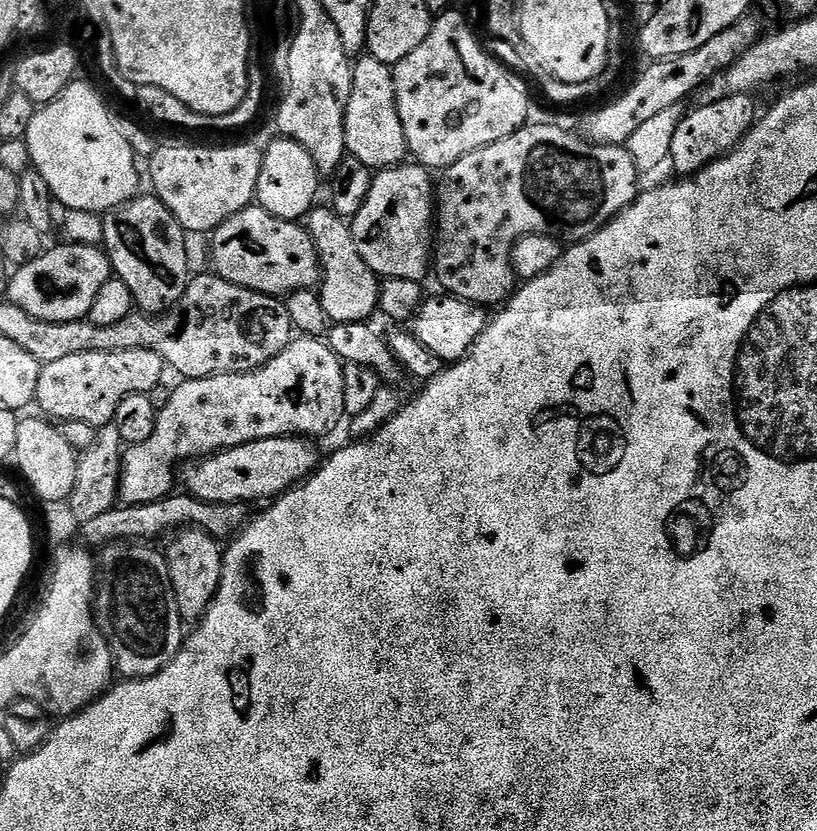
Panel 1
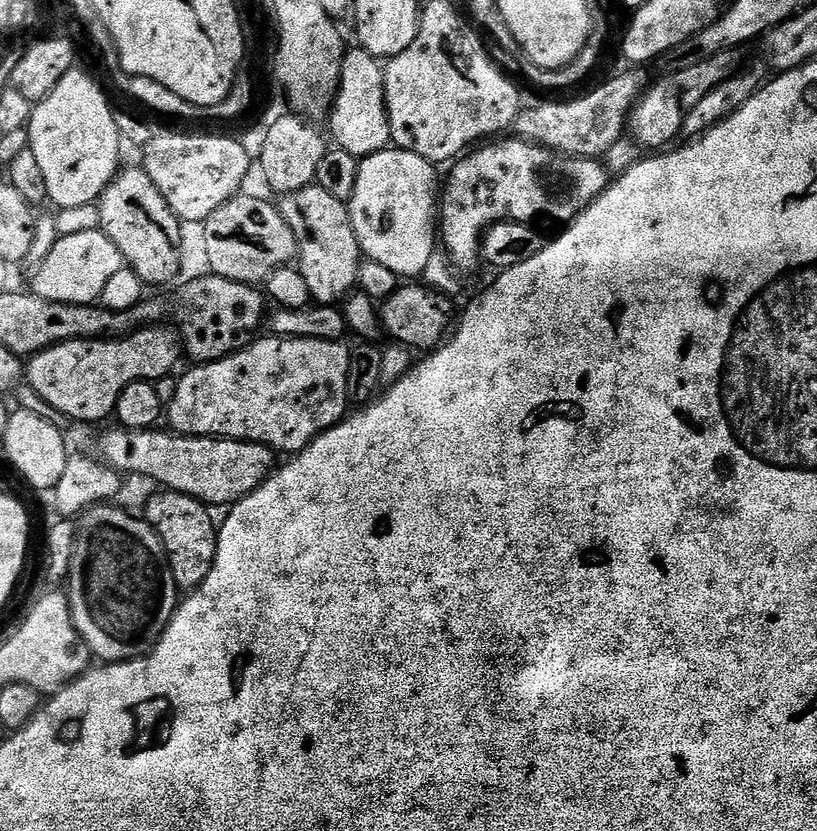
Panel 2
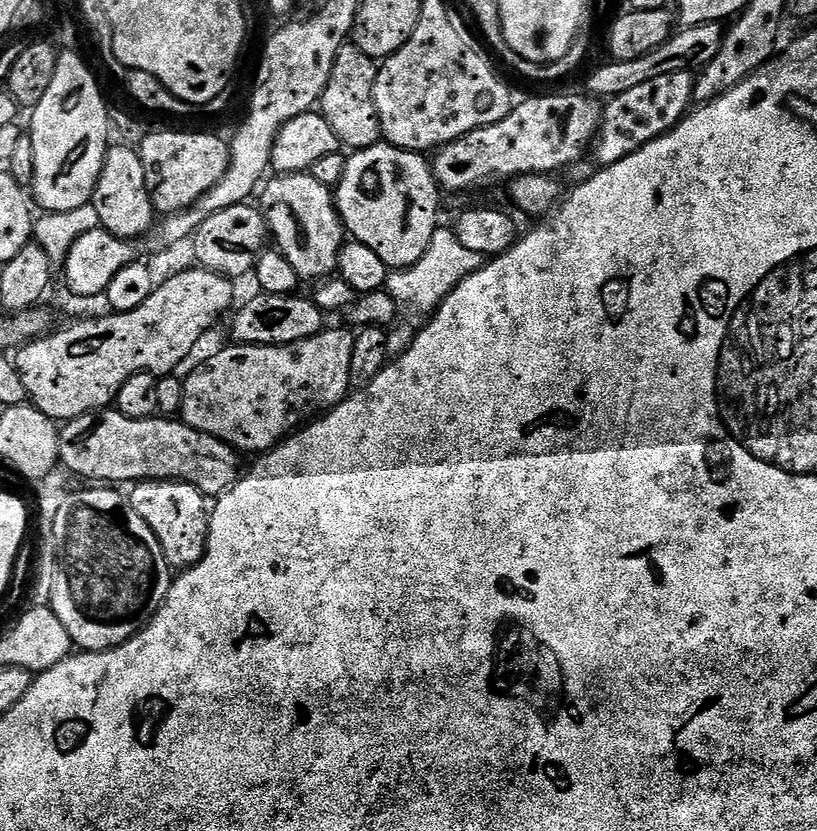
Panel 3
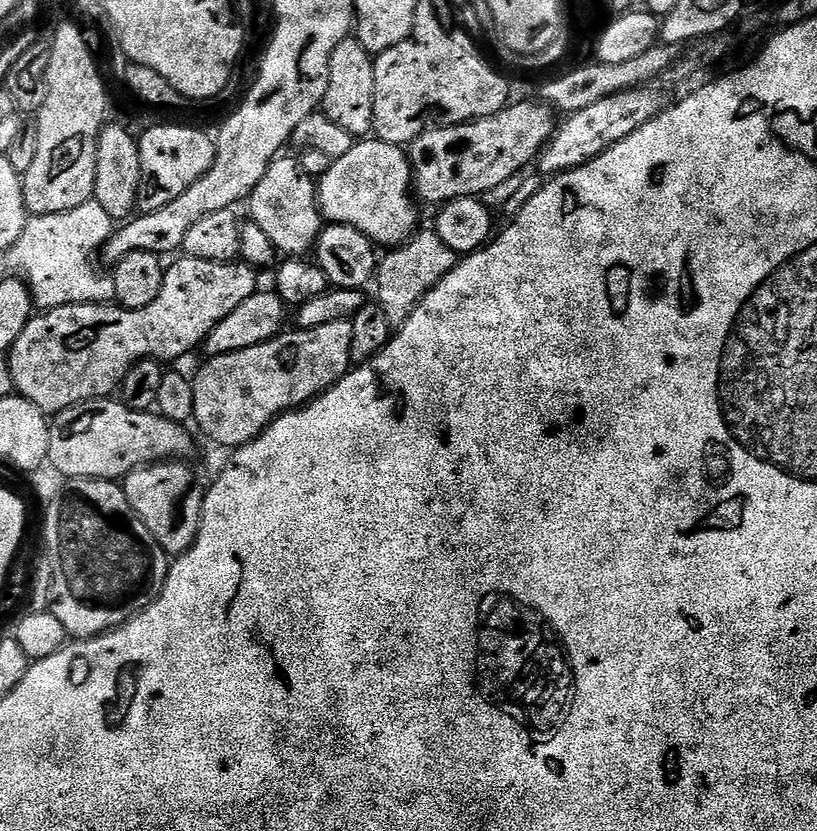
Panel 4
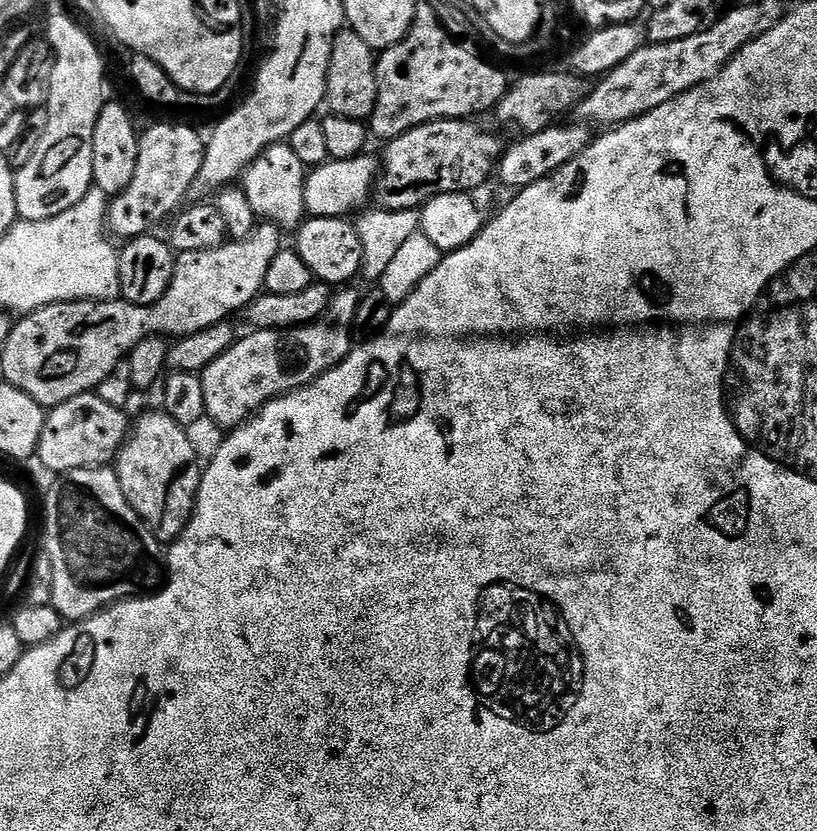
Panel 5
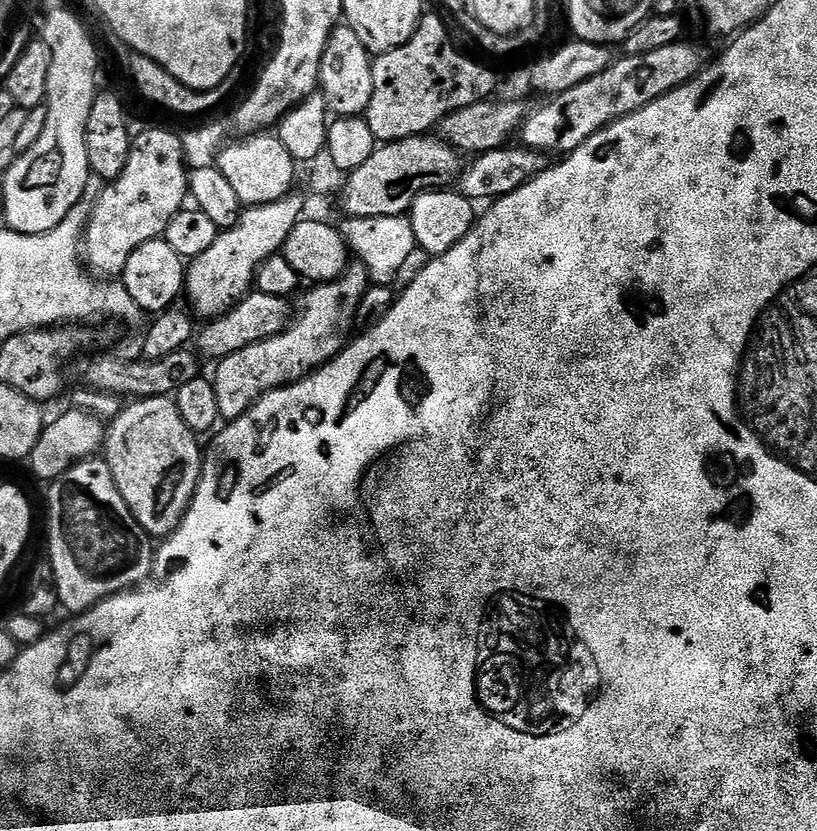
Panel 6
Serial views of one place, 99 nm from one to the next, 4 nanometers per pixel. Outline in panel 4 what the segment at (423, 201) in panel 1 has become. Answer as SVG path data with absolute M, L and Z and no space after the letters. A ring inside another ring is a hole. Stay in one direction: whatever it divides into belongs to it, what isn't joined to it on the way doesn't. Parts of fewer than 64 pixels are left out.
M364 138L353 143L348 153L332 161L330 170L317 183L317 204L321 217L331 224L350 225L362 230L373 243L385 248L396 248L411 239L417 231L418 214L412 202L412 170L405 149L398 144L387 144L375 138Z

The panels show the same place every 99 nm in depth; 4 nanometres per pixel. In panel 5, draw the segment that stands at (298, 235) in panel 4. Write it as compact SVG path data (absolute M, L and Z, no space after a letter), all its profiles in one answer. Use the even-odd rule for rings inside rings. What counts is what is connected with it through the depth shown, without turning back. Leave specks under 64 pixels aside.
M287 142L270 146L247 168L242 177L244 194L250 202L250 210L261 221L274 224L281 230L295 230L304 223L304 181L306 169L298 162L294 150Z

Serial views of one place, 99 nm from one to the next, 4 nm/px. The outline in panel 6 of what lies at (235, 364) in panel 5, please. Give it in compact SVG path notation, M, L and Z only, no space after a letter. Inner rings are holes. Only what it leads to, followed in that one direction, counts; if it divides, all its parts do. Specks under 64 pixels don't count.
M359 262L349 263L341 276L315 285L311 289L313 292L305 294L304 301L300 308L298 304L298 311L285 331L269 340L254 342L219 361L215 365L216 377L212 376L210 380L217 395L219 415L225 421L237 420L268 392L294 384L329 360L336 359L353 335L352 324L357 323L356 311L369 286L366 266Z

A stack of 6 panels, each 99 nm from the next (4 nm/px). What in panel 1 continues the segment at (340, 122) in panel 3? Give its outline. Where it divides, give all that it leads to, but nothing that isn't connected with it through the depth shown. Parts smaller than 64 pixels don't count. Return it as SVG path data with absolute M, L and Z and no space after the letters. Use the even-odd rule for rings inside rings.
M364 54L355 61L344 125L347 155L358 158L367 168L381 170L405 163L409 150L402 118L398 118L392 68L378 62L378 58Z

